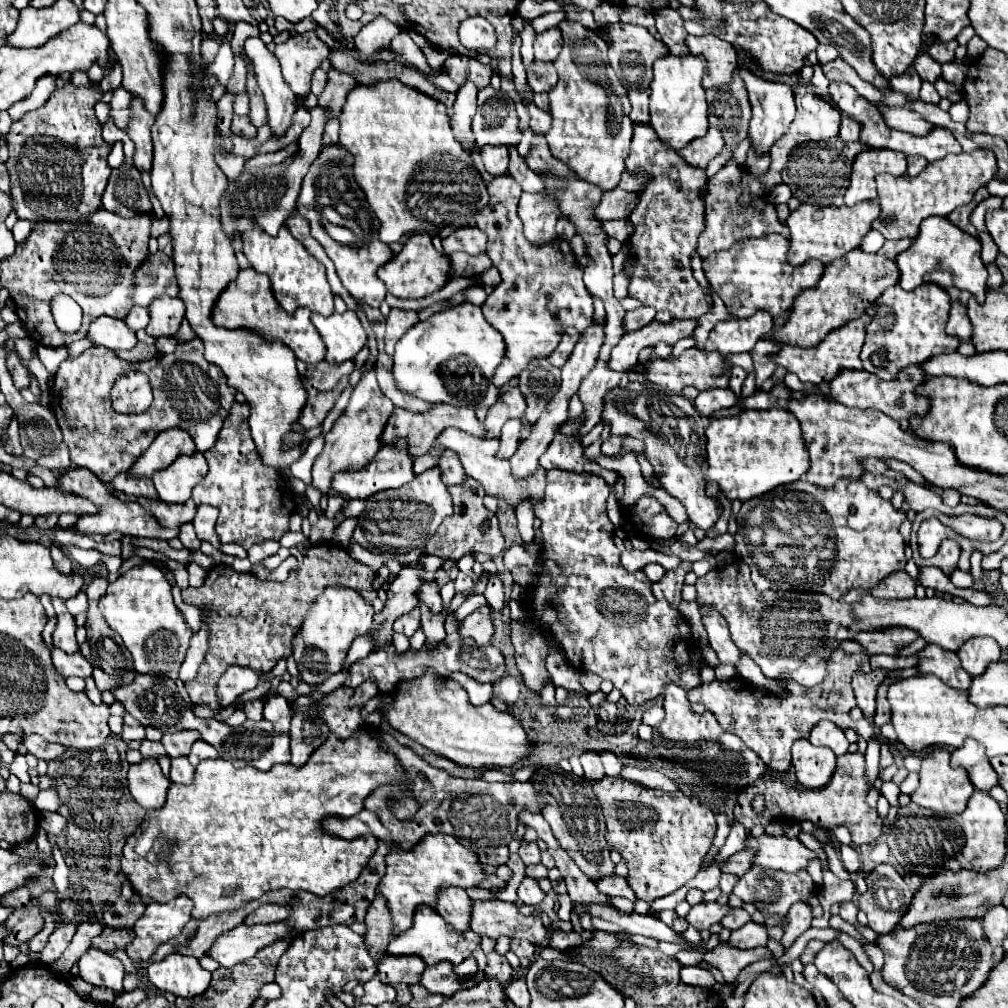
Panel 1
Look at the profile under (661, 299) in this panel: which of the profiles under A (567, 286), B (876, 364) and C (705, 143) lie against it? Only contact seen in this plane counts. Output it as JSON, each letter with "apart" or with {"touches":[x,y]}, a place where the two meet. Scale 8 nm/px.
{"A":"apart","B":"apart","C":{"touches":[689,163]}}

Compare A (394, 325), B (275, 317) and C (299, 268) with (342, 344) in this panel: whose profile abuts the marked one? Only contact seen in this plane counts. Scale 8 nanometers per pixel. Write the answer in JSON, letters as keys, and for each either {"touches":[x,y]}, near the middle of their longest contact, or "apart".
{"A":"apart","B":{"touches":[318,335]},"C":{"touches":[322,314]}}

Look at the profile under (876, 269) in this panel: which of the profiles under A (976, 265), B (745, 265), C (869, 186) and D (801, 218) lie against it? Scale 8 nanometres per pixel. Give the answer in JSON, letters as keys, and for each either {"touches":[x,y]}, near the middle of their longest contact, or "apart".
{"A":{"touches":[897,270]},"B":{"touches":[805,289]},"C":"apart","D":{"touches":[842,256]}}

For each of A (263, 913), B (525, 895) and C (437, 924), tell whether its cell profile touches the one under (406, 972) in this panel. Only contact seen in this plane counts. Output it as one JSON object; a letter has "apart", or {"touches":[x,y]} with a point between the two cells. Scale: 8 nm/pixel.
{"A":"apart","B":"apart","C":{"touches":[409,955]}}

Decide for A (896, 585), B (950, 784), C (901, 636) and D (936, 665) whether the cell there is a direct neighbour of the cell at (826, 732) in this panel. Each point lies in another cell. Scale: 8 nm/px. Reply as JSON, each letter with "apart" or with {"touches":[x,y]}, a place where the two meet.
{"A":"apart","B":"apart","C":"apart","D":"apart"}

